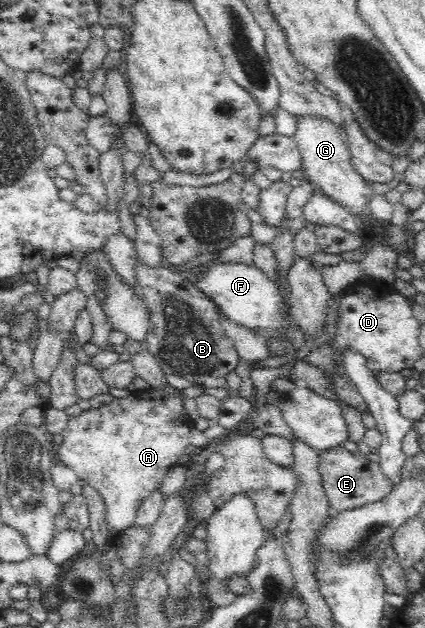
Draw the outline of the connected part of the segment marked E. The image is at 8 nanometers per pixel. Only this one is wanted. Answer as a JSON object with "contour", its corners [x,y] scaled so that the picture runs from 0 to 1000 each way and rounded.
{"contour":[[[786,712],[776,718],[744,718],[753,769],[779,815],[809,814],[899,796],[920,782],[920,766],[904,756],[887,736],[835,723],[809,712]]]}

